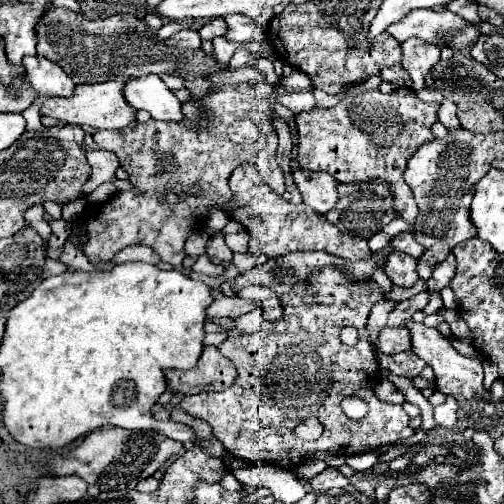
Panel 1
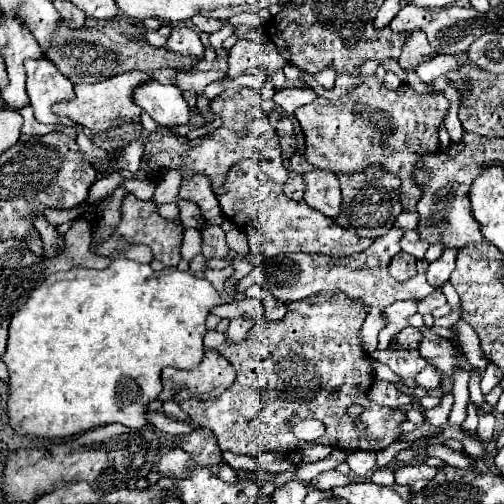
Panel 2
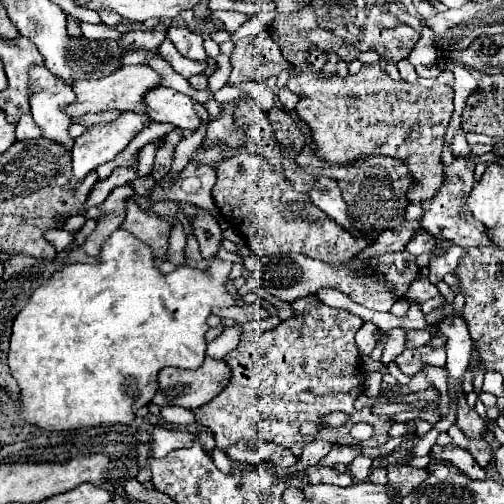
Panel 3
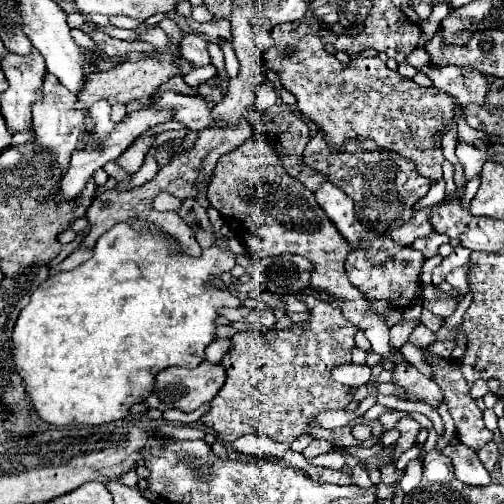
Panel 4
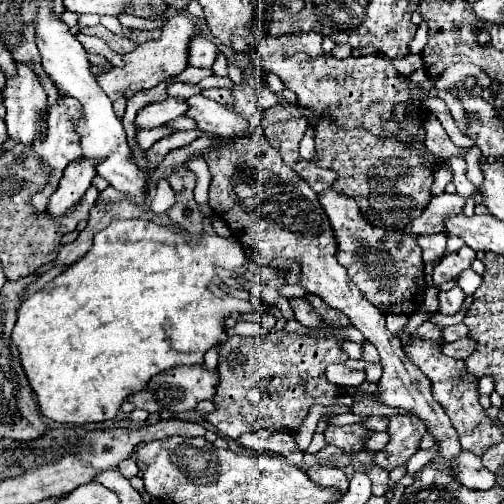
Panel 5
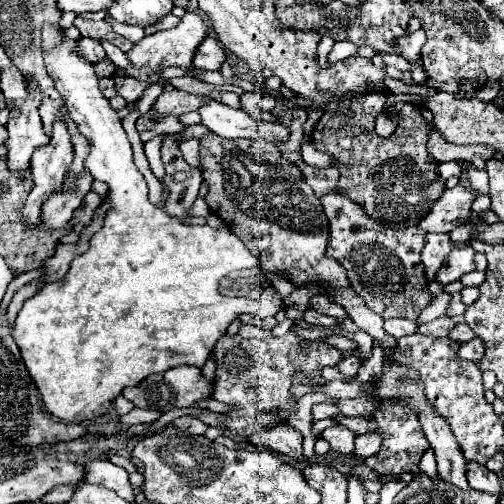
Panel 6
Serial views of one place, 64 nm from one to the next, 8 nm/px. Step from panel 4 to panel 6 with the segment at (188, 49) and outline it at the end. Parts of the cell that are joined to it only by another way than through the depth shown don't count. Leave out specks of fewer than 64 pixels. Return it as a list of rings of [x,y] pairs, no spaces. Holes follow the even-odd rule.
[[[208,36],[200,44],[200,48],[196,50],[192,66],[206,68],[206,70],[220,70],[220,66],[224,64],[224,60],[226,60],[226,52],[224,52],[222,44],[214,36]]]

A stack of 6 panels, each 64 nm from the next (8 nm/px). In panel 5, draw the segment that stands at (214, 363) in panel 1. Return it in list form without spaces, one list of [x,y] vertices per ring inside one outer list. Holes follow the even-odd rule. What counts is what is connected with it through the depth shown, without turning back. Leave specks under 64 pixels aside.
[[[174,366],[166,372],[156,374],[144,390],[140,392],[132,392],[128,396],[128,400],[136,406],[142,408],[146,412],[162,412],[162,410],[170,410],[170,412],[182,412],[182,410],[192,410],[196,408],[196,404],[200,400],[210,400],[216,392],[216,384],[218,384],[218,372],[216,370],[206,370],[204,366]]]

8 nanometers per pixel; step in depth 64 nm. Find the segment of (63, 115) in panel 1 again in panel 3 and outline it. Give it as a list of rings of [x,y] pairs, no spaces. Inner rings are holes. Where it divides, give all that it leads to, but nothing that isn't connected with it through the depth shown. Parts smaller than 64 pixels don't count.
[[[138,64],[138,66],[122,66],[116,72],[112,72],[110,76],[98,78],[98,80],[78,80],[74,84],[74,92],[76,92],[76,102],[70,104],[68,108],[64,108],[66,114],[78,118],[82,114],[90,114],[90,112],[104,112],[104,110],[120,110],[120,112],[146,112],[146,104],[144,104],[144,94],[150,92],[152,88],[160,86],[160,76],[156,70],[152,70],[148,64]]]

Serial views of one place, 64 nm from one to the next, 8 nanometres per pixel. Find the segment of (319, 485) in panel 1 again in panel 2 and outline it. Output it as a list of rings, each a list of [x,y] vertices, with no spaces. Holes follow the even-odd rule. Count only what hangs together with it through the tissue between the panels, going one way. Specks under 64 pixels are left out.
[[[328,470],[328,472],[322,472],[318,474],[314,480],[312,480],[312,486],[318,488],[318,490],[326,490],[326,488],[336,488],[336,486],[348,486],[350,484],[350,478],[340,474],[338,470]]]

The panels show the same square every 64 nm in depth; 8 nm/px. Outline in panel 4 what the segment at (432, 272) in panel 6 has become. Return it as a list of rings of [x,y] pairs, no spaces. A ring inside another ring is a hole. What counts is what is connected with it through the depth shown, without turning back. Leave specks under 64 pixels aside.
[[[432,232],[430,236],[416,240],[412,246],[414,246],[414,248],[418,248],[426,258],[432,258],[432,256],[436,256],[436,254],[438,254],[438,248],[440,248],[442,244],[446,244],[446,242],[448,242],[448,236],[438,234],[438,232]]]

